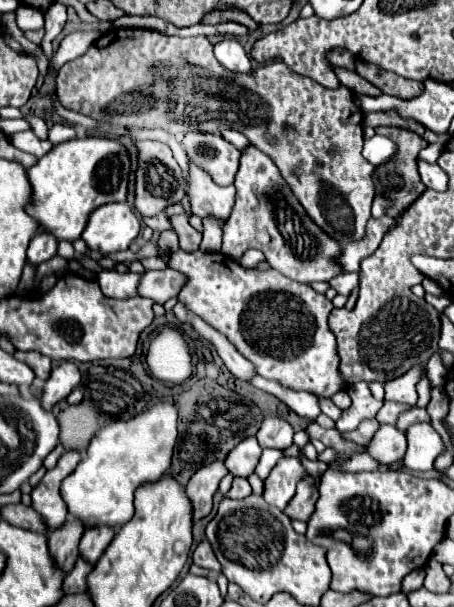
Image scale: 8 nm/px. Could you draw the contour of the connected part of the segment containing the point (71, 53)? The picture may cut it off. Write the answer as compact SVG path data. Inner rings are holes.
M99 31L74 32L66 36L50 60L50 69L58 71L66 62L85 54L89 46L101 36Z

